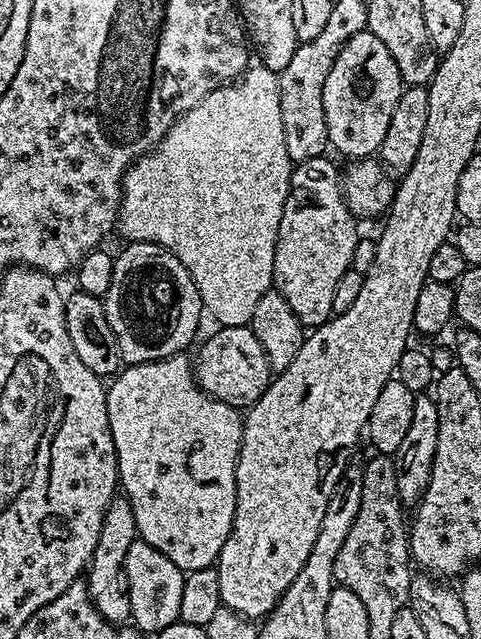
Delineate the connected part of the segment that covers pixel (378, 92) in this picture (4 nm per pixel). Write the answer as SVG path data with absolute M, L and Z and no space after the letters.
M371 31L357 33L345 41L345 49L337 53L329 77L325 77L325 125L327 141L348 160L370 159L385 141L393 108L401 101L405 84L401 73L397 73L397 61L389 57L389 49Z

